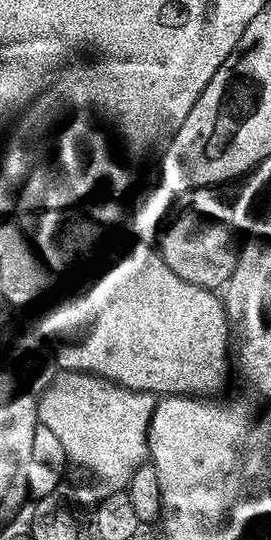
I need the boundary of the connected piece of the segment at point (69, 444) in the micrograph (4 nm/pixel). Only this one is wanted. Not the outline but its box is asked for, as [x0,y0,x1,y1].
[37,370,156,501]

